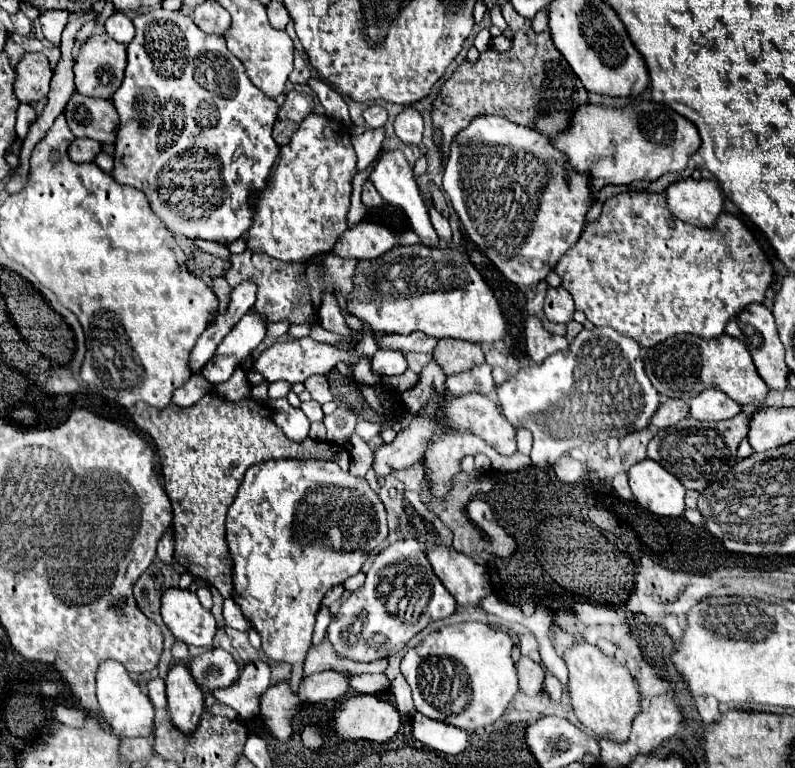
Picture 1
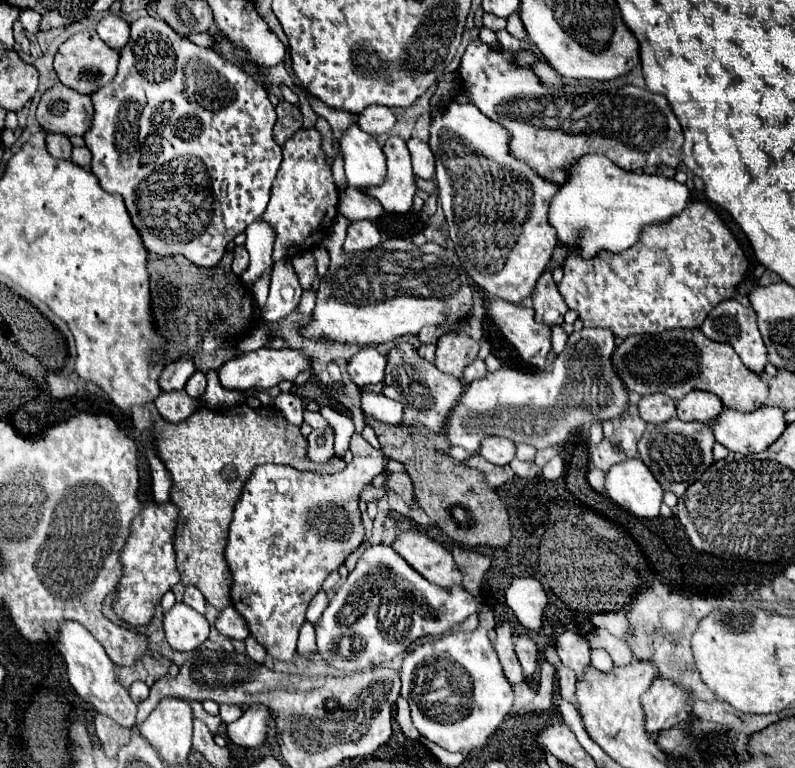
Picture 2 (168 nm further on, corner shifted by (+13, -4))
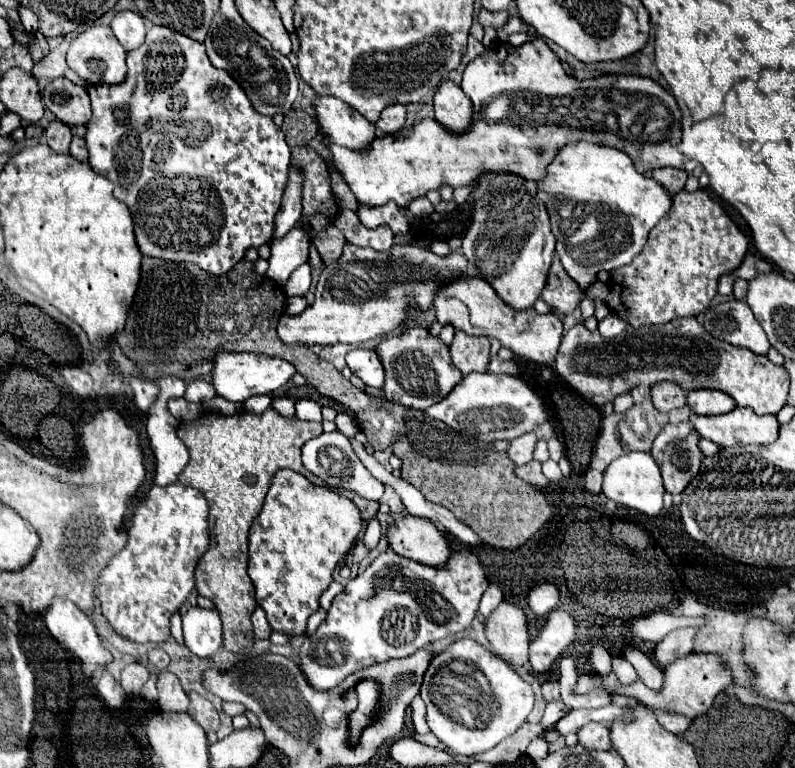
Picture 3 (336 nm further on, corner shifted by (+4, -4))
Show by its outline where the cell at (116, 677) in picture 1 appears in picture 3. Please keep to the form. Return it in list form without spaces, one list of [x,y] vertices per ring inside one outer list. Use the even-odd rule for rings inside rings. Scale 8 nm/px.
[[[53,598],[49,608],[45,608],[43,612],[43,620],[49,628],[49,632],[53,634],[53,638],[57,638],[57,642],[69,650],[73,650],[79,658],[81,658],[81,668],[87,676],[95,676],[95,672],[103,670],[109,662],[111,662],[111,652],[103,646],[101,638],[97,636],[95,632],[95,626],[91,622],[91,618],[79,610],[71,600],[65,600],[65,598]]]

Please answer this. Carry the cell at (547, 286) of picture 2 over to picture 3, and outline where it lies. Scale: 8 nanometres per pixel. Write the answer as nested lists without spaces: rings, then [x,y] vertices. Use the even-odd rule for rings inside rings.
[[[555,256],[553,264],[549,268],[547,284],[541,292],[541,300],[545,300],[549,306],[553,306],[553,310],[557,310],[561,314],[571,314],[579,306],[581,298],[583,298],[583,292],[569,278],[569,274],[565,272],[565,268],[561,266],[561,262]]]

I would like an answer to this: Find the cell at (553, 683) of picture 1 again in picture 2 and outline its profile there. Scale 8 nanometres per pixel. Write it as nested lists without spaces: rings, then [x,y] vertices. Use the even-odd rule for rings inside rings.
[[[520,636],[516,640],[516,656],[522,664],[524,676],[530,678],[538,668],[538,646],[528,636]]]

